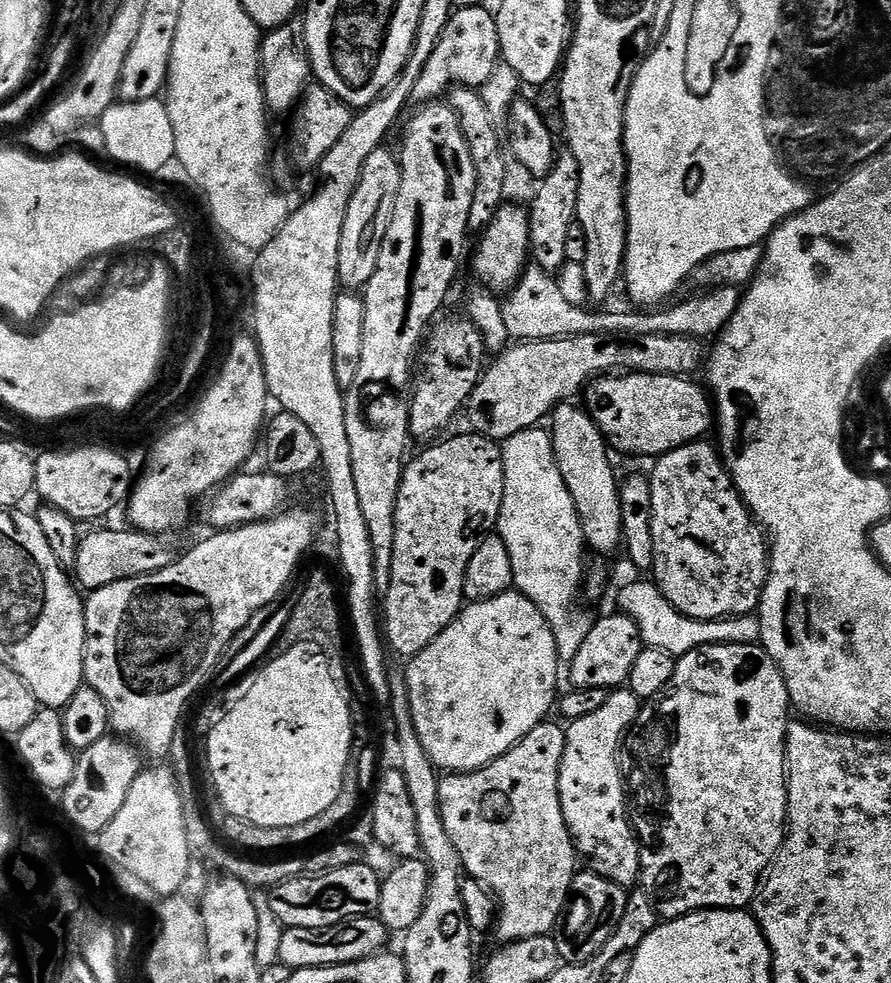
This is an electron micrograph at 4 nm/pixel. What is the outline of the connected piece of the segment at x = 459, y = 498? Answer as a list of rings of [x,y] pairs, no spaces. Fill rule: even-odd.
[[[467,434],[467,435],[468,435],[468,436],[456,436],[456,437],[454,437],[454,438],[453,438],[453,440],[444,440],[444,439],[441,439],[441,440],[440,440],[440,441],[439,441],[439,442],[436,442],[436,443],[440,443],[440,442],[441,442],[441,444],[436,444],[436,443],[433,443],[433,444],[432,444],[432,445],[431,445],[431,446],[428,446],[428,447],[432,447],[432,446],[433,446],[433,448],[428,448],[428,449],[426,449],[426,450],[425,450],[425,452],[420,452],[420,453],[418,453],[418,454],[417,454],[417,456],[416,456],[416,457],[414,457],[414,458],[413,458],[413,460],[412,460],[412,457],[411,457],[411,459],[409,459],[409,460],[408,460],[408,461],[407,461],[407,463],[405,463],[405,466],[404,466],[404,473],[403,473],[403,474],[402,474],[402,478],[401,478],[401,479],[400,479],[400,489],[399,489],[399,490],[398,490],[398,502],[397,502],[397,503],[396,503],[396,513],[395,513],[395,514],[394,514],[394,566],[393,566],[393,567],[392,567],[392,581],[391,581],[391,582],[390,582],[390,586],[389,586],[389,587],[388,587],[388,590],[387,590],[387,592],[385,592],[385,593],[383,593],[383,596],[382,596],[382,632],[383,632],[383,635],[384,635],[384,636],[385,636],[385,637],[386,637],[386,644],[387,644],[387,647],[388,647],[388,648],[389,648],[389,649],[391,649],[391,651],[392,651],[392,648],[393,648],[393,650],[394,650],[394,651],[396,651],[396,652],[397,652],[397,654],[398,654],[398,655],[400,655],[400,656],[404,656],[404,657],[403,657],[403,658],[411,658],[411,657],[414,657],[414,656],[417,656],[417,655],[418,655],[418,654],[419,654],[419,653],[420,653],[420,652],[421,652],[421,651],[422,651],[422,650],[426,650],[426,646],[430,646],[430,642],[434,642],[434,638],[438,638],[438,634],[442,634],[442,630],[446,630],[446,626],[450,626],[450,622],[454,622],[454,618],[455,618],[455,617],[456,617],[456,616],[457,616],[457,614],[459,614],[459,612],[460,612],[460,610],[461,610],[461,608],[463,608],[463,607],[465,607],[465,604],[466,604],[466,601],[465,601],[465,599],[464,599],[464,579],[465,579],[465,578],[466,578],[466,570],[467,570],[467,569],[468,569],[468,563],[469,563],[469,562],[470,562],[470,558],[474,558],[474,554],[475,554],[475,553],[476,553],[476,547],[477,547],[477,546],[479,546],[479,545],[480,545],[480,541],[481,541],[481,540],[483,540],[483,539],[484,539],[484,537],[485,537],[485,536],[487,536],[487,535],[489,535],[489,533],[491,533],[491,532],[492,532],[492,531],[493,531],[493,529],[495,529],[495,526],[496,526],[496,523],[497,523],[497,522],[498,522],[498,518],[499,518],[499,517],[500,517],[500,507],[501,507],[501,506],[502,506],[502,498],[503,498],[503,497],[504,497],[504,463],[503,463],[503,462],[502,462],[502,448],[501,448],[501,445],[500,445],[500,444],[499,444],[499,443],[497,443],[497,441],[494,441],[494,440],[489,440],[489,439],[488,439],[488,437],[487,437],[487,436],[482,436],[482,435],[479,435],[479,434]]]

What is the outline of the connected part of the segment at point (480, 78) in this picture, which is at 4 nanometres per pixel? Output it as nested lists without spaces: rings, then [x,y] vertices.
[[[456,8],[453,11],[446,30],[442,30],[442,38],[438,38],[438,46],[434,46],[434,52],[430,54],[430,60],[426,62],[418,82],[414,82],[413,101],[439,101],[456,85],[478,90],[501,64],[496,17],[486,8]]]

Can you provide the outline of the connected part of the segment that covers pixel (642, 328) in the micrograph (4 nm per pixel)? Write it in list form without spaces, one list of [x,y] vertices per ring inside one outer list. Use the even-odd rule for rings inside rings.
[[[535,266],[524,269],[520,275],[520,281],[516,287],[507,293],[503,301],[504,321],[509,337],[516,342],[527,342],[530,340],[561,340],[567,336],[581,336],[582,334],[598,334],[605,332],[611,336],[641,336],[642,334],[662,334],[663,336],[695,336],[697,338],[715,338],[720,335],[721,329],[726,327],[730,318],[738,310],[740,297],[739,288],[713,287],[712,292],[704,292],[701,296],[692,296],[681,304],[673,303],[671,306],[661,307],[659,310],[632,310],[636,312],[600,312],[604,310],[592,310],[587,312],[587,307],[566,302],[566,298],[560,289],[560,281],[553,273],[542,270]]]

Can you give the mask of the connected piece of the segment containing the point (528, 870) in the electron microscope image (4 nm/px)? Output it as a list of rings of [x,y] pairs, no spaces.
[[[545,722],[534,726],[534,730],[530,730],[530,734],[526,734],[526,738],[513,746],[509,752],[502,754],[497,760],[490,762],[487,766],[480,768],[476,772],[445,775],[441,779],[440,789],[438,790],[440,809],[442,810],[442,822],[446,826],[446,834],[450,834],[450,842],[454,842],[454,846],[458,850],[463,871],[471,879],[476,880],[479,884],[483,884],[485,888],[491,890],[496,897],[498,915],[494,925],[494,933],[496,932],[496,936],[500,939],[500,942],[511,942],[514,940],[534,938],[535,936],[549,935],[553,931],[551,928],[559,922],[560,915],[563,914],[564,907],[568,904],[568,896],[571,897],[573,895],[572,880],[578,871],[578,865],[576,865],[578,853],[570,830],[566,826],[566,818],[562,814],[562,802],[560,801],[560,791],[558,790],[562,754],[566,750],[565,729],[563,727],[559,728],[558,725],[552,723]]]

